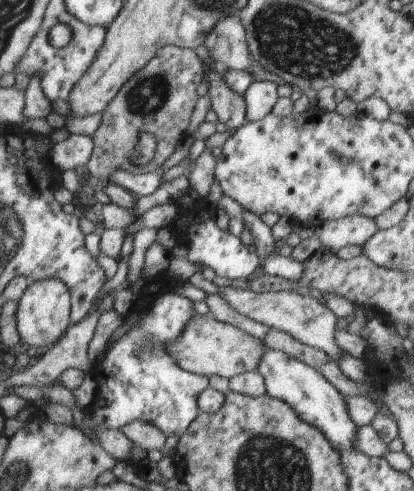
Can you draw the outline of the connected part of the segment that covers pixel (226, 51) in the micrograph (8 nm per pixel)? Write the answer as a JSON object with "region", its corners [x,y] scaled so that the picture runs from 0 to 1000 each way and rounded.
{"region":[[[548,33],[529,41],[500,75],[495,94],[529,136],[597,145],[606,134],[611,114],[580,33]]]}

